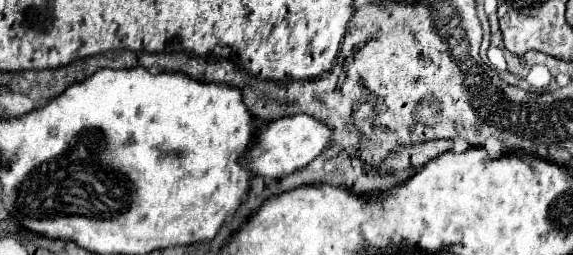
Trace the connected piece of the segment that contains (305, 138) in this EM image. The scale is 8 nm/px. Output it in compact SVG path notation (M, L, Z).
M294 115L294 117L282 117L272 123L268 123L250 143L242 157L242 165L252 171L254 175L260 177L270 177L270 179L280 179L284 175L290 175L294 171L304 169L332 139L330 129L310 117L310 115Z

